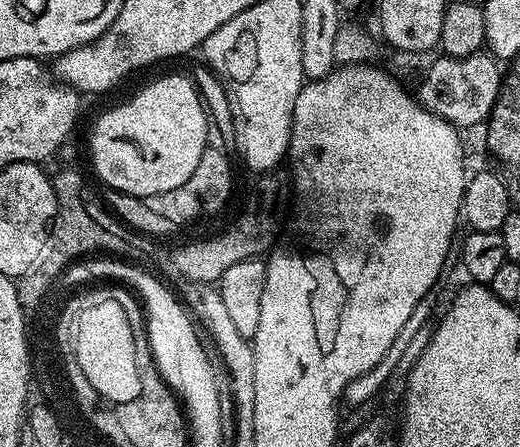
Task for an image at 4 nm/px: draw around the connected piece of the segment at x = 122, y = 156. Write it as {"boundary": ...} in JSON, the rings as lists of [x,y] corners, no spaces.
{"boundary":[[[165,75],[154,83],[149,83],[138,95],[130,97],[126,103],[105,111],[93,127],[93,136],[89,139],[89,155],[93,158],[93,167],[97,175],[113,191],[144,197],[155,193],[167,193],[191,177],[199,157],[203,157],[210,142],[209,119],[205,116],[205,107],[201,104],[201,95],[197,87],[185,75]]]}

